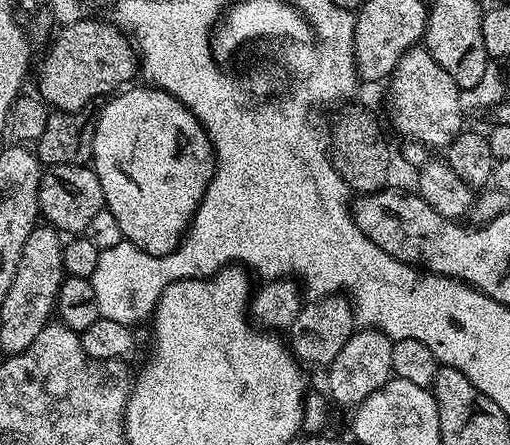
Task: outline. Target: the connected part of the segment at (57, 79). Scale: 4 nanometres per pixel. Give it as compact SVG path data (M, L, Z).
M88 17L62 28L59 33L39 69L37 94L48 108L68 113L84 110L90 99L102 100L130 84L134 75L136 78L139 57L135 44L110 22L101 23Z

